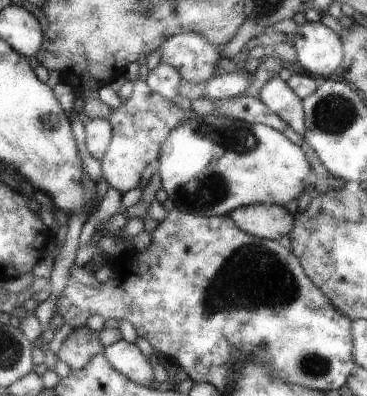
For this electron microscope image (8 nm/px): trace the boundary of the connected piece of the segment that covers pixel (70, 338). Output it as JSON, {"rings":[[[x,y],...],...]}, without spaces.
{"rings":[[[86,325],[74,327],[63,340],[61,348],[55,352],[54,359],[60,359],[70,366],[71,370],[82,368],[95,354],[102,353],[105,347],[98,339],[99,332]]]}

